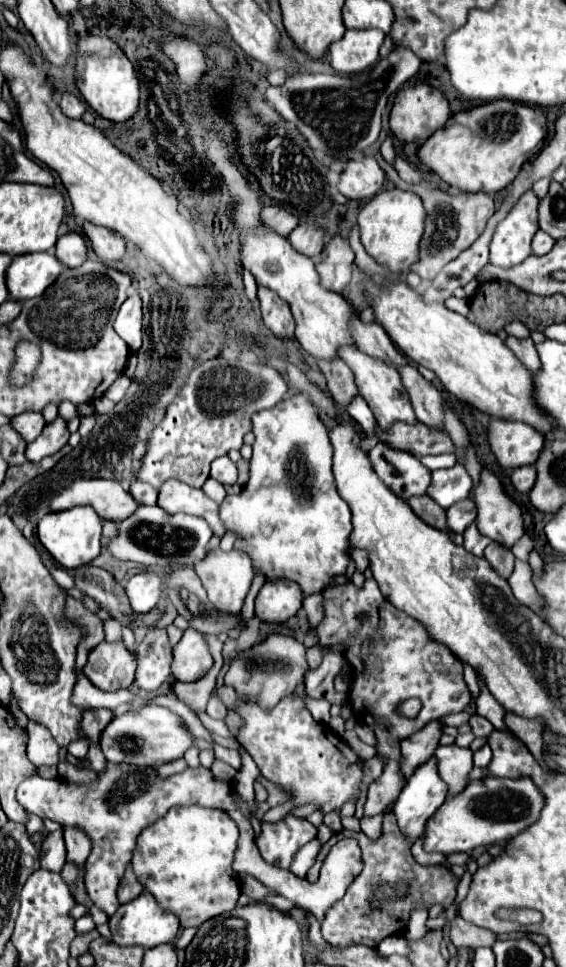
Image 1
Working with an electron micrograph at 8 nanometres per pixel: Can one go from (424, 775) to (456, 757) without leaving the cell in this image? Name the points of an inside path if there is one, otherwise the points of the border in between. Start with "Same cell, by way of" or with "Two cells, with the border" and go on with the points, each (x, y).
Two cells, with the border (435, 755), (438, 762), (439, 774), (441, 775), (441, 778), (447, 783), (448, 786), (448, 797)

